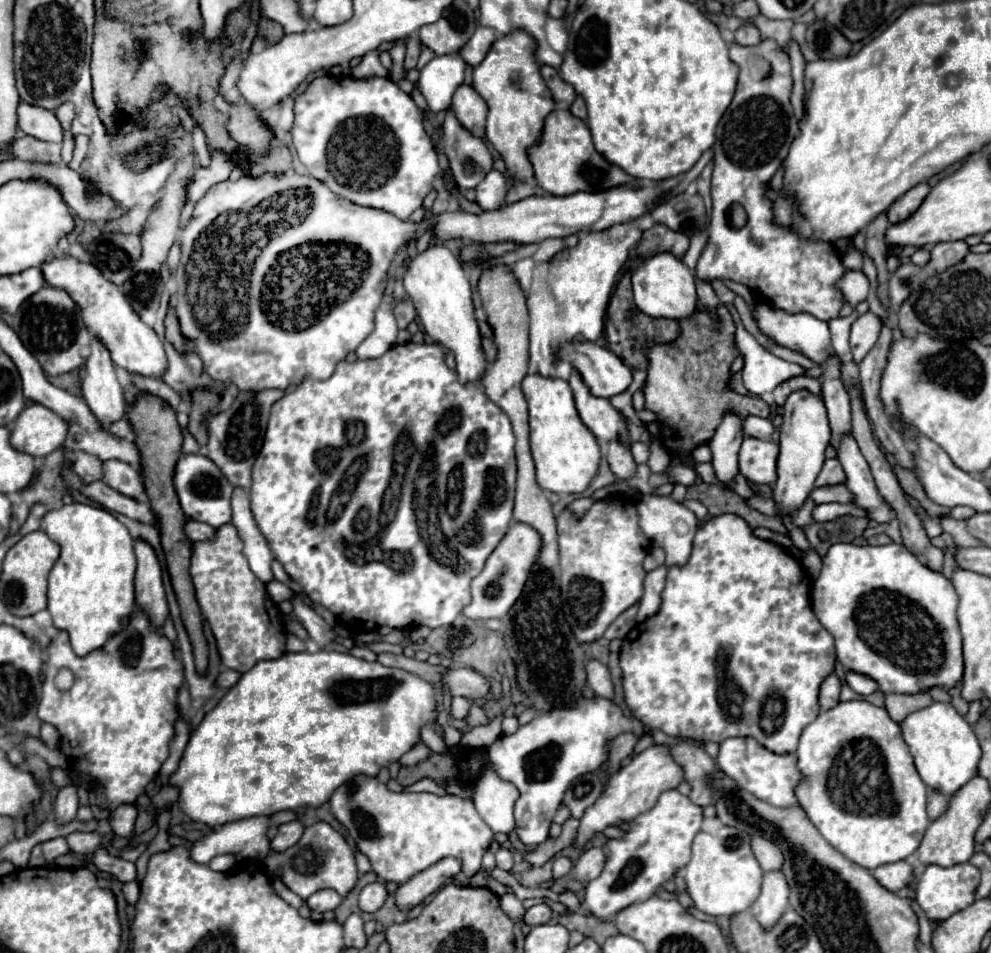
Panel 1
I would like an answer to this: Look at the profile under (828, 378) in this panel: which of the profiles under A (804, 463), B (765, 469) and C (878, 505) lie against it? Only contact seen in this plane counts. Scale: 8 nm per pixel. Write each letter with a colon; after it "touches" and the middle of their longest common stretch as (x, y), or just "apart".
A: touches (827, 419)
B: apart
C: touches (841, 440)

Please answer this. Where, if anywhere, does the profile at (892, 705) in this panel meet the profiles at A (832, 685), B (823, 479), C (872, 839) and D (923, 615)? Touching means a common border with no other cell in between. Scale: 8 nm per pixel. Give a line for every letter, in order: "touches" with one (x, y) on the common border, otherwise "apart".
A: apart
B: apart
C: touches (889, 716)
D: touches (905, 693)

